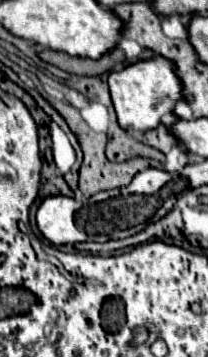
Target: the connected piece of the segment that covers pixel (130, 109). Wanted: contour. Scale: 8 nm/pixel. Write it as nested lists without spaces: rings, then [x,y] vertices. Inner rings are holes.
[[[151,58],[151,60],[141,60],[133,66],[121,68],[119,72],[109,74],[109,90],[111,90],[111,100],[117,112],[117,122],[123,130],[137,130],[137,132],[147,132],[155,130],[159,124],[163,124],[165,114],[173,114],[173,108],[179,100],[183,100],[183,84],[179,80],[179,92],[177,92],[177,74],[175,74],[175,64],[167,58]],[[165,96],[167,100],[159,106],[153,108],[153,102]]]

